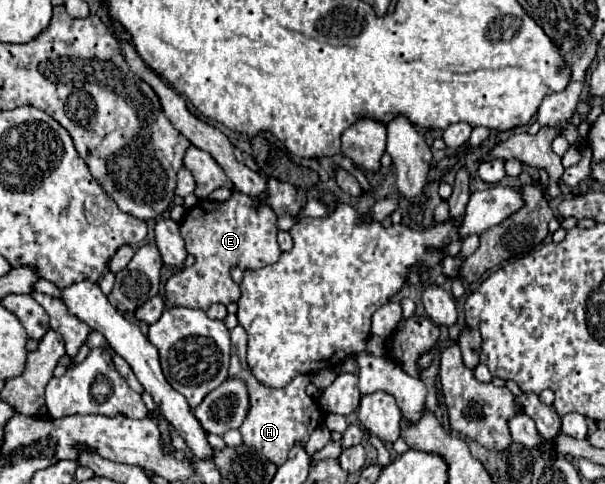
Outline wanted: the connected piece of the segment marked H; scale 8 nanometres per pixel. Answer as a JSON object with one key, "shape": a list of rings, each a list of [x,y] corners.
{"shape":[[[236,326],[230,330],[232,338],[232,360],[230,360],[230,376],[238,376],[246,382],[250,392],[250,412],[240,426],[240,434],[244,438],[244,444],[254,448],[258,454],[266,456],[276,466],[282,466],[288,458],[288,452],[294,444],[306,444],[310,434],[324,424],[324,412],[316,404],[314,414],[314,400],[306,394],[306,386],[310,384],[310,378],[306,374],[296,376],[286,388],[266,388],[260,380],[254,380],[254,374],[250,372],[246,364],[246,330],[242,326]]]}

